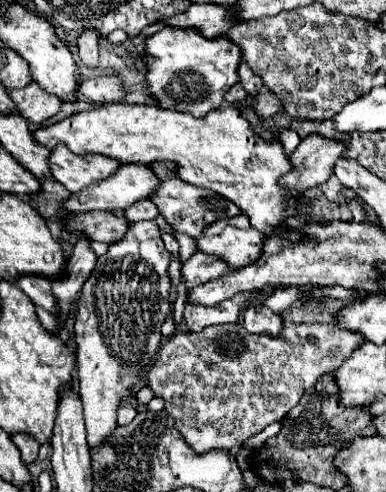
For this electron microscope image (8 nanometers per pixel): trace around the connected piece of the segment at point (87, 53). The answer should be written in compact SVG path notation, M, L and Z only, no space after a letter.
M84 29L78 37L78 49L80 49L80 59L88 67L98 65L98 45L100 45L100 31L98 29Z

